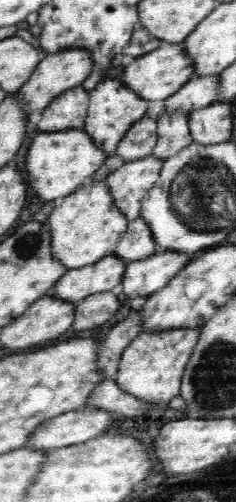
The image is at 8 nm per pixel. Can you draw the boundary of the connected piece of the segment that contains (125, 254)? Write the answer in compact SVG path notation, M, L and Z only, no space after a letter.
M138 216L136 220L129 221L127 231L120 237L113 254L129 263L152 256L157 251L156 246L152 231Z

